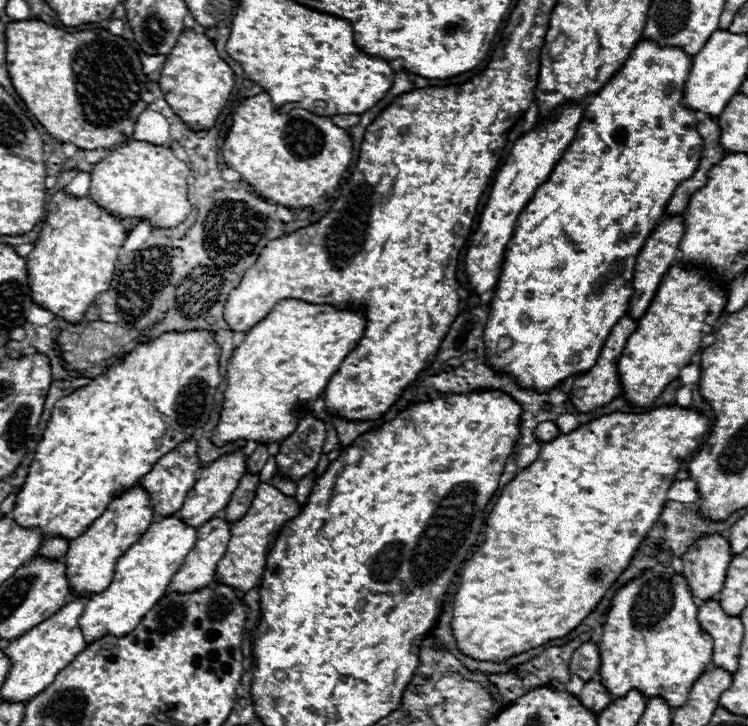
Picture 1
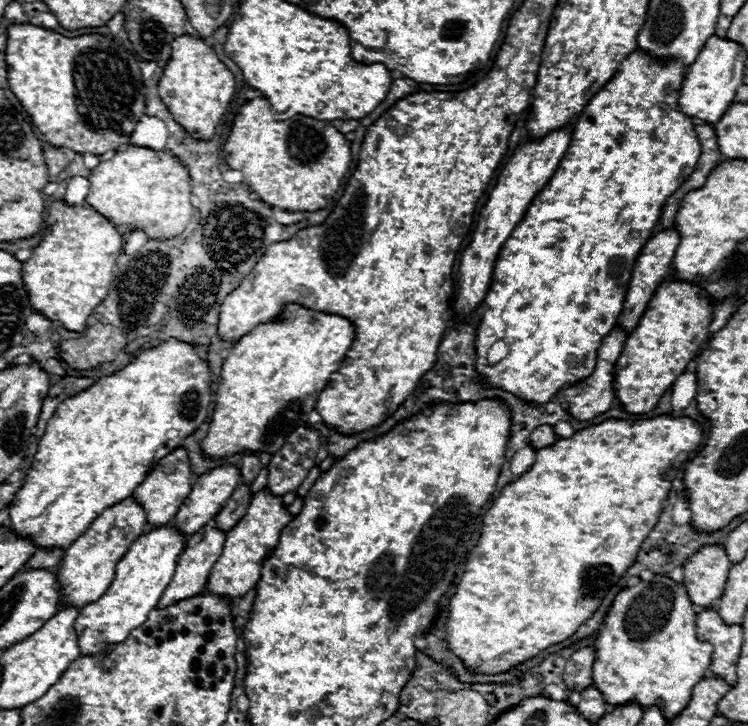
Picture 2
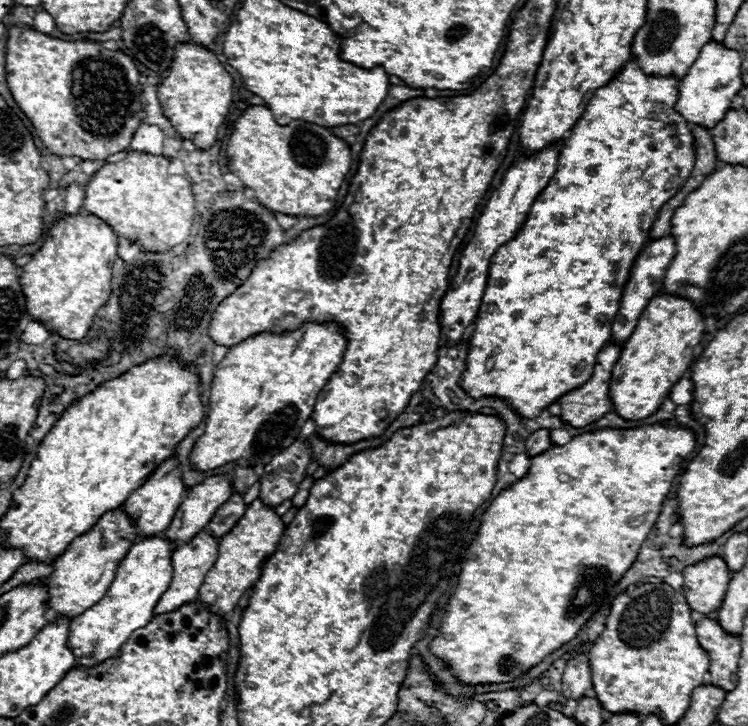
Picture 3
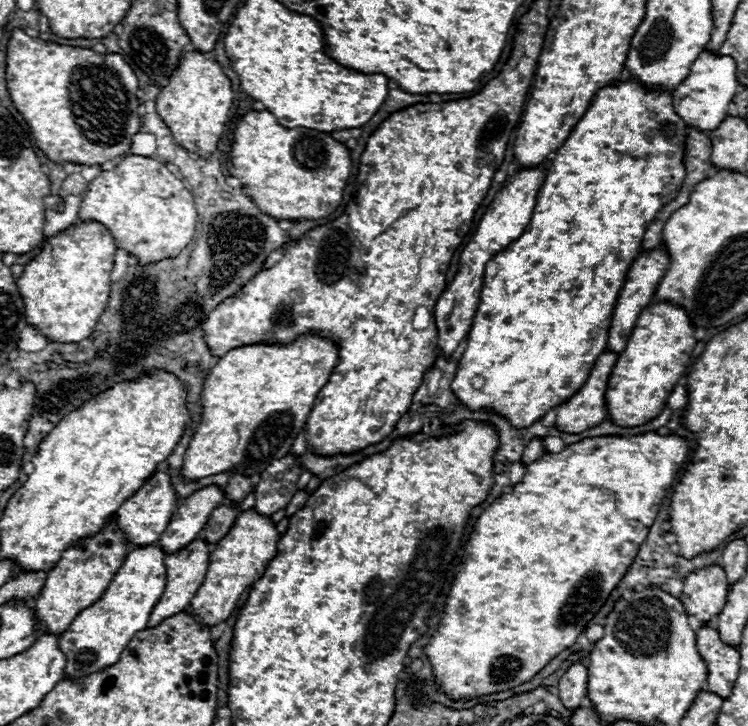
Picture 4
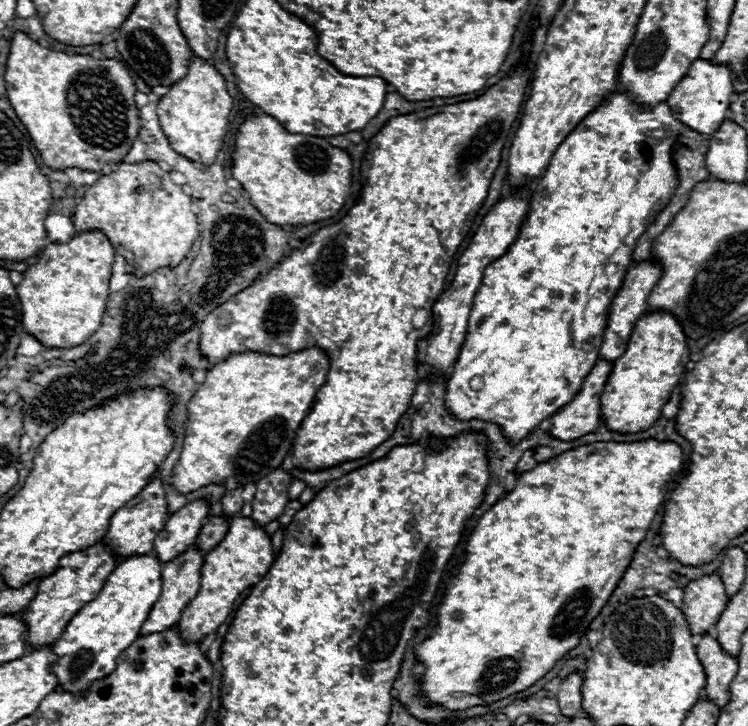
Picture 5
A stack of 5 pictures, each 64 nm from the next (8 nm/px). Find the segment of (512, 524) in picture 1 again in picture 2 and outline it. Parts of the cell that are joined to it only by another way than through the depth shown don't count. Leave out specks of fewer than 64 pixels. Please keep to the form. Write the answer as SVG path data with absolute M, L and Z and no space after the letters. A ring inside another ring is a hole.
M656 416L652 420L606 420L598 426L590 426L586 430L576 432L572 438L556 440L552 446L542 448L536 452L534 464L526 474L510 482L500 496L494 500L492 508L484 516L484 528L480 534L480 540L476 548L470 550L464 566L464 574L460 578L460 584L456 588L456 594L450 600L450 614L446 622L446 642L448 650L456 654L464 666L474 674L504 674L510 672L516 664L522 664L530 658L536 658L542 650L546 650L552 644L564 642L570 638L602 604L602 598L606 592L622 578L622 574L634 564L640 544L650 534L654 524L660 518L660 512L664 508L664 502L668 498L672 480L676 478L682 464L688 462L690 452L700 446L702 440L702 428L690 420L680 416Z

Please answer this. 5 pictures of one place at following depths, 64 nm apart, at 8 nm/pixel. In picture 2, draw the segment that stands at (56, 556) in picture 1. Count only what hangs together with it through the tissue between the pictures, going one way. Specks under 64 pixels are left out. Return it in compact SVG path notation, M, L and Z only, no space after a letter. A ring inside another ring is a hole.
M38 550L22 570L26 572L26 570L38 570L38 568L56 568L62 554L64 554L62 550Z

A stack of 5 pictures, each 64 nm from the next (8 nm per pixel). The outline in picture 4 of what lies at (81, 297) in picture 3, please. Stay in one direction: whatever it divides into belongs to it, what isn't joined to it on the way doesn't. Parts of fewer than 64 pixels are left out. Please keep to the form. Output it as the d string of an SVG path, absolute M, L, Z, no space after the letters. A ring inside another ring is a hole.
M98 222L76 224L70 230L48 238L42 252L24 268L18 290L24 300L24 316L50 342L70 344L86 340L108 304L110 272L116 244L110 232Z

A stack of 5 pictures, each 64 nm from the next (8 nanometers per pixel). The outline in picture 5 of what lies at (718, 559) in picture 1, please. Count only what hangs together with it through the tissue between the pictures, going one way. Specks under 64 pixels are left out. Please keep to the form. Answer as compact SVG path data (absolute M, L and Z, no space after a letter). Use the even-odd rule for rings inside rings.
M710 574L690 582L684 588L684 602L682 602L682 612L688 620L690 632L694 636L706 634L722 616L726 604L728 596L718 574Z

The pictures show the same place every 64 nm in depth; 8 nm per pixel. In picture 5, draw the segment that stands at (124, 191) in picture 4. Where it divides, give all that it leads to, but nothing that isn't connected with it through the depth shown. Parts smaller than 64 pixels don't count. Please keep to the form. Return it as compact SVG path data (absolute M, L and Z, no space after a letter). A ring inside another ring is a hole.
M156 162L120 164L116 172L100 176L94 186L86 190L74 210L76 234L84 230L102 230L112 242L118 256L124 256L136 276L146 276L158 268L176 268L192 250L200 234L198 220L192 212L190 196L182 186L170 180Z

